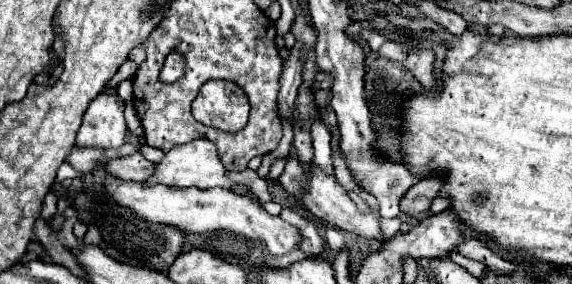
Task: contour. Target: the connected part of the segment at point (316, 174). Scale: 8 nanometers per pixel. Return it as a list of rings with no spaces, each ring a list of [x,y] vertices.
[[[290,150],[290,154],[286,156],[286,168],[282,172],[282,176],[278,178],[278,182],[282,184],[282,188],[292,194],[298,202],[302,202],[310,214],[318,216],[320,220],[326,220],[328,224],[336,226],[336,228],[342,228],[342,230],[348,230],[348,232],[354,232],[354,234],[360,234],[364,238],[376,238],[376,240],[382,240],[382,232],[380,232],[380,226],[378,226],[378,214],[376,212],[368,212],[368,214],[360,214],[356,204],[350,200],[348,192],[344,190],[342,184],[338,184],[336,176],[330,176],[326,174],[320,166],[316,166],[314,162],[308,166],[308,170],[304,170],[302,162],[298,160],[298,154],[294,150]]]

